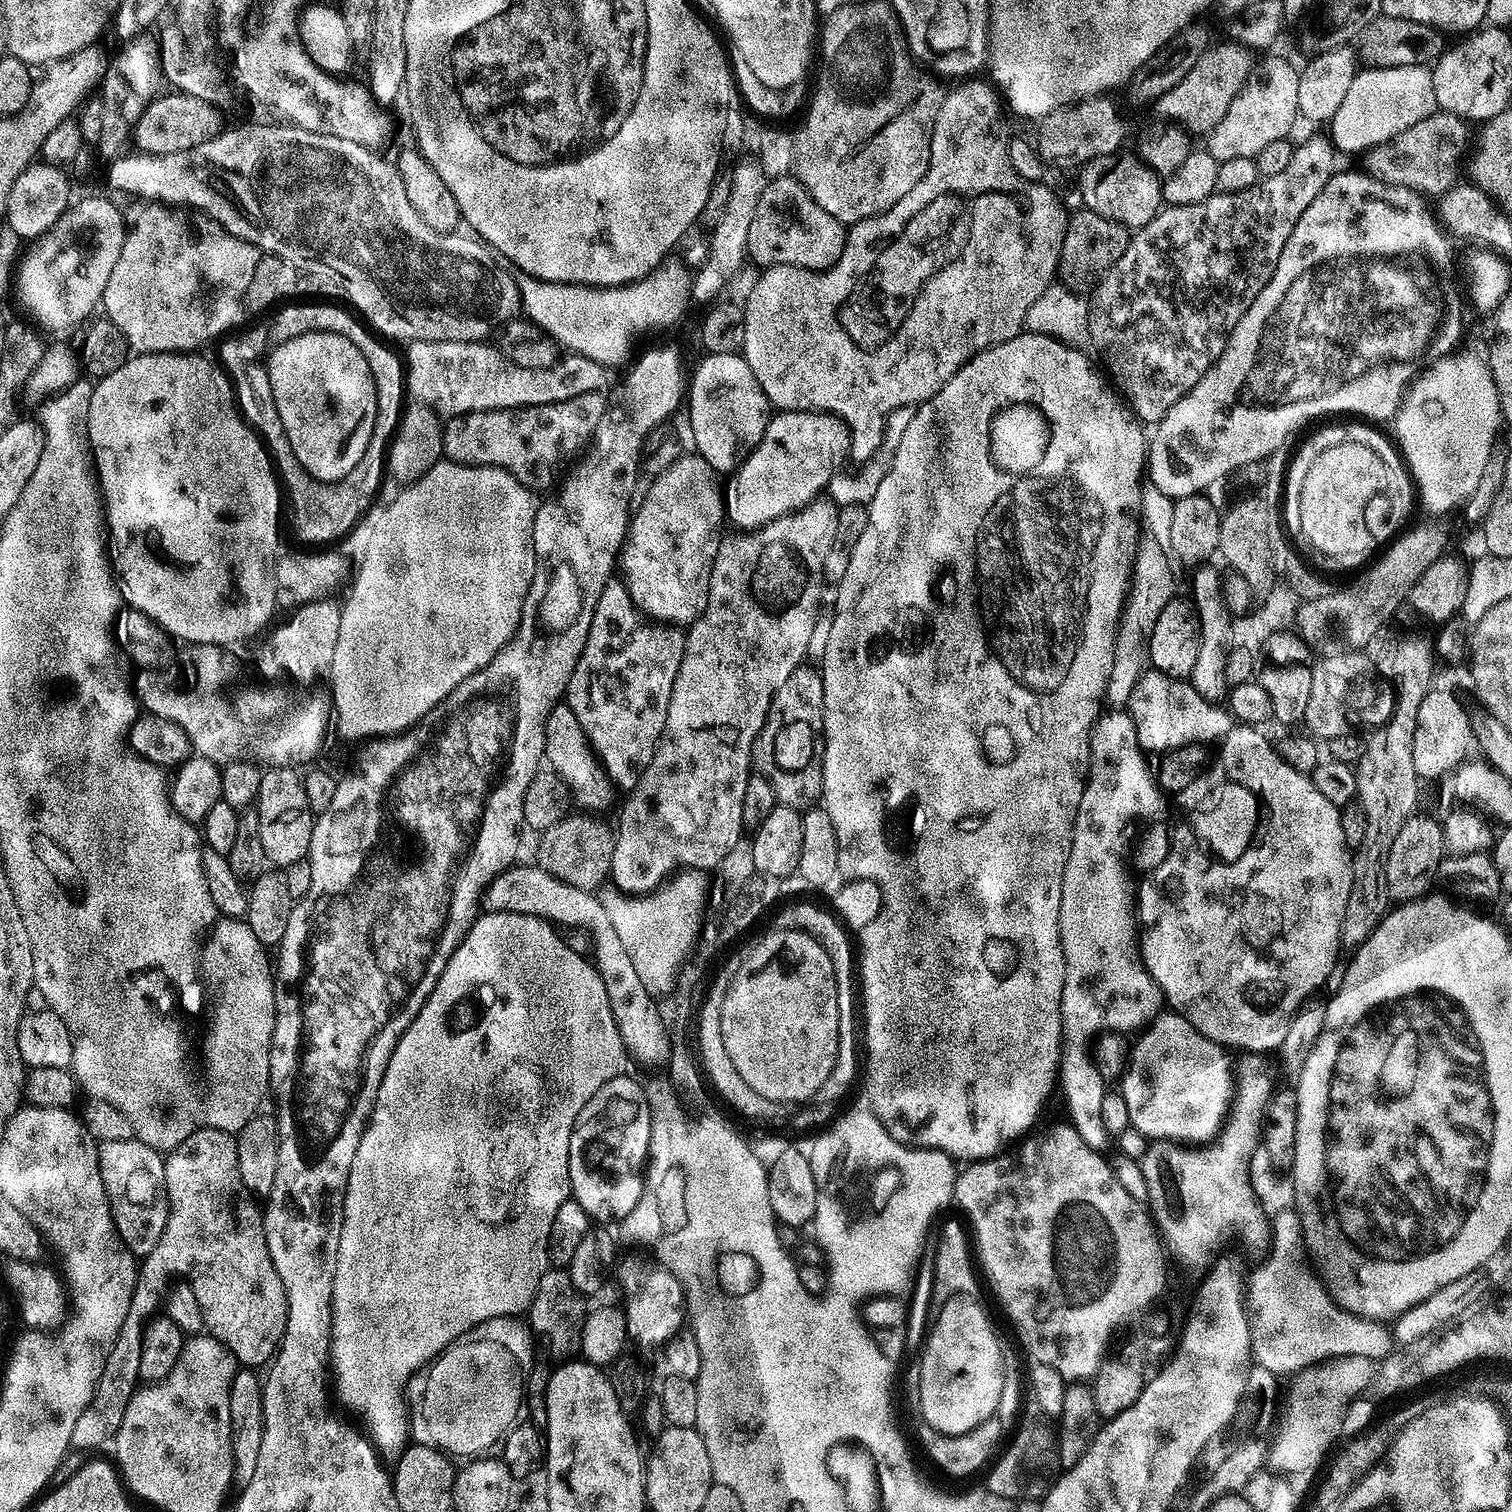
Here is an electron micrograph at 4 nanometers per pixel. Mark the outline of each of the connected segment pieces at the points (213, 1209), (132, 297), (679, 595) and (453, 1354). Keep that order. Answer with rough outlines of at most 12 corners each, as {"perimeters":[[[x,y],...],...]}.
{"perimeters":[[[236,1138],[167,1153],[168,1221],[72,1448],[100,1448],[141,1383],[171,1276],[253,1370],[276,1355],[286,1290]],[[155,202],[103,315],[133,353],[195,353],[243,322],[262,253]],[[698,454],[651,481],[618,557],[641,612],[691,626],[726,528]],[[523,1319],[482,1322],[406,1381],[410,1436],[480,1458],[517,1423]]]}

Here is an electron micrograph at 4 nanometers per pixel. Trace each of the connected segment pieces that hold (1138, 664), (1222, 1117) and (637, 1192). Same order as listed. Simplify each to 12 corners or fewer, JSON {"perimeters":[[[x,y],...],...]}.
{"perimeters":[[[1141,535],[1105,701],[1127,705],[1154,622],[1177,595],[1165,545]],[[1171,1010],[1131,1041],[1118,1091],[1152,1142],[1229,1118],[1229,1049]],[[610,1078],[570,1138],[589,1221],[638,1206],[650,1146],[641,1081]]]}

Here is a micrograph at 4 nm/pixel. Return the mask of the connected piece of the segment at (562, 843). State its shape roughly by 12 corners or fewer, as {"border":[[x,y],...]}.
{"border":[[578,812],[539,837],[538,864],[578,890],[609,879],[616,832]]}

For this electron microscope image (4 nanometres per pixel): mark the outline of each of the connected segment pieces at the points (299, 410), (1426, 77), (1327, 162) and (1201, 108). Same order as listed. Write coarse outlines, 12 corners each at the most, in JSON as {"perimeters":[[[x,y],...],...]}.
{"perimeters":[[[333,332],[275,346],[266,369],[298,462],[341,480],[374,434],[376,387]],[[1425,66],[1357,71],[1330,140],[1367,153],[1437,111]],[[1337,171],[1161,207],[1087,297],[1137,420],[1212,369]],[[1209,47],[1166,95],[1175,123],[1207,137],[1250,78],[1254,56]]]}

